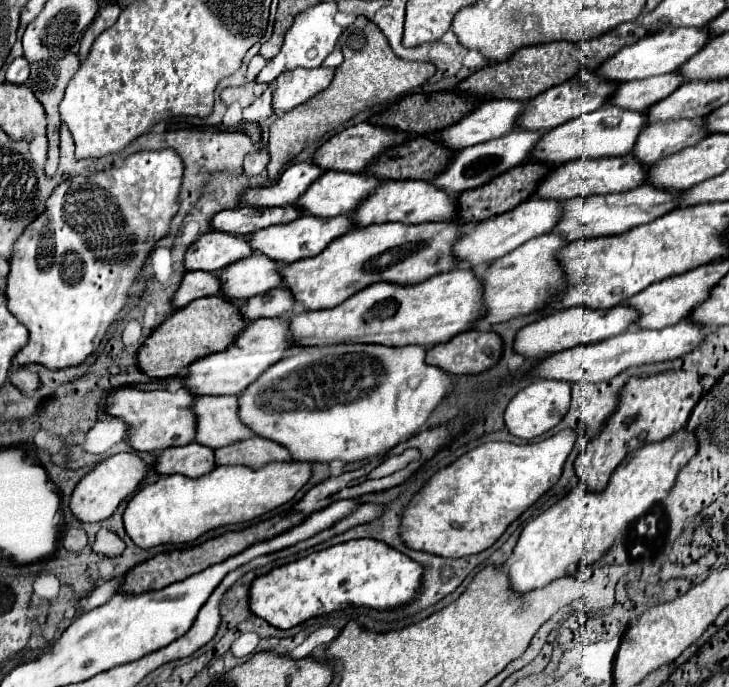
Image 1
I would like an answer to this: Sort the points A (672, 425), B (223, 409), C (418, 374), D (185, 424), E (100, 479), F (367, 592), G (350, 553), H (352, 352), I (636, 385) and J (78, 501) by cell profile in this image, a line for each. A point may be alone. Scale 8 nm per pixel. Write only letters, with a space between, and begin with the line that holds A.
A I
B
C H
D
E J
F G

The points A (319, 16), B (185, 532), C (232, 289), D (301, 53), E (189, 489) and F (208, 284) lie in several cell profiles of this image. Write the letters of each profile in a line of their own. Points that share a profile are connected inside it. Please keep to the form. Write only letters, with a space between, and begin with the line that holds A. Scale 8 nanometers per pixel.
A D
B E
C
F

